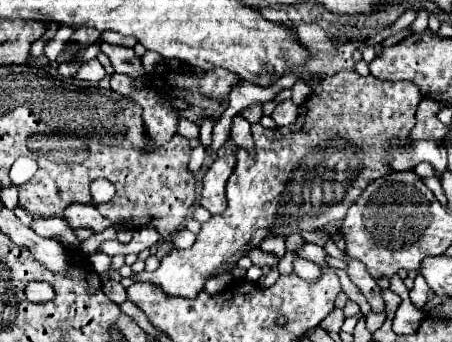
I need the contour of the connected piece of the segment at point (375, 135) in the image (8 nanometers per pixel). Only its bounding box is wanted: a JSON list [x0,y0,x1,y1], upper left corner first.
[138,71,420,297]

